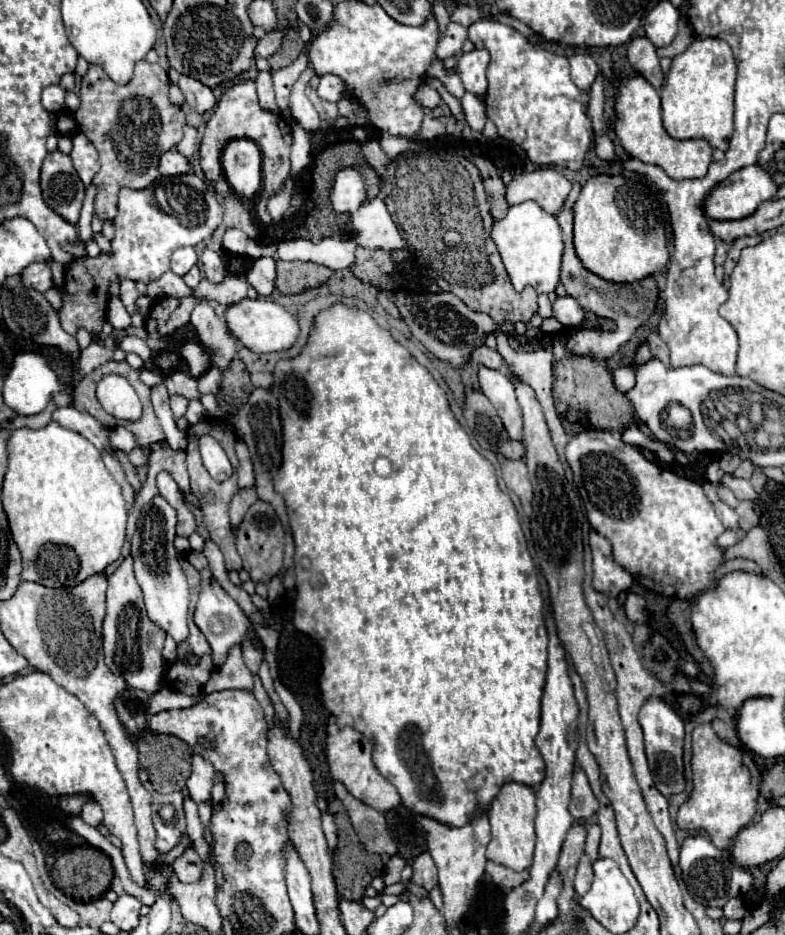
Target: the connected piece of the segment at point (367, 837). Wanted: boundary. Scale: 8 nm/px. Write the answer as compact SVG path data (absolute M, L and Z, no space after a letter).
M335 783L335 797L341 799L341 803L345 805L349 819L353 823L353 829L369 853L395 855L397 847L391 841L387 825L385 825L385 817L379 811L351 797L341 783Z

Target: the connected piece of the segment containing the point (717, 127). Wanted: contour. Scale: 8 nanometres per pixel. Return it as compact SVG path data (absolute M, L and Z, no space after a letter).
M695 39L687 51L673 57L671 69L665 77L665 85L661 89L661 109L665 113L663 127L673 139L705 139L715 149L727 151L729 141L735 129L733 123L733 91L735 91L735 77L737 65L731 53L731 47L721 39Z

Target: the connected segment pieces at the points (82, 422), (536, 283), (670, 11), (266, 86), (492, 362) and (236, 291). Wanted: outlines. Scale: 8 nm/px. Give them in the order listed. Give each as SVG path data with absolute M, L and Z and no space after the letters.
M59 407L53 411L53 421L61 427L67 427L71 431L81 433L85 439L89 439L97 449L105 449L109 445L109 429L103 427L97 419L93 419L89 413L81 413L75 407Z
M535 201L511 205L507 209L507 215L493 223L491 239L497 245L497 251L503 259L503 265L509 273L509 279L511 279L515 291L521 293L527 285L541 289L541 293L555 291L555 287L559 283L563 241L561 241L559 223L555 221L553 215L539 209L539 205L535 205Z
M661 1L651 9L651 13L645 17L645 37L655 47L665 47L673 41L677 33L679 23L679 9L675 9L669 1Z
M261 71L257 81L257 95L259 95L259 105L271 113L281 113L279 111L279 105L275 101L275 91L273 91L273 81L271 81L271 73L269 71Z
M485 345L475 347L471 351L471 361L477 365L485 365L489 369L501 369L501 365L503 365L503 357L495 349L489 349Z
M225 277L223 285L211 285L207 279L201 279L201 283L193 289L193 297L235 305L247 297L247 281L243 277Z

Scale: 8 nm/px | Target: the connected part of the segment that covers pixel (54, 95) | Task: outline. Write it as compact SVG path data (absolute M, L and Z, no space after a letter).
M49 85L43 89L43 107L49 113L57 113L65 107L65 91L59 85Z

